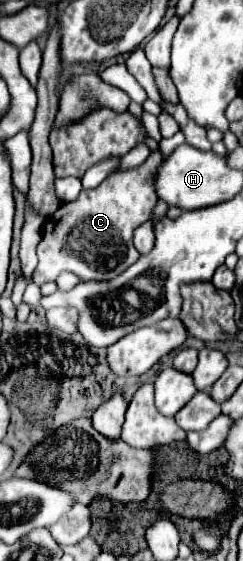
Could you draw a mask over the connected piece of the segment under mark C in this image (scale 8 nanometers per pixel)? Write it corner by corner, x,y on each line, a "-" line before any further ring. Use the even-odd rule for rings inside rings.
150,152
144,164
114,172
94,190
82,190
74,202
62,204
56,214
44,222
42,240
38,244
38,266
48,272
48,284
40,286
42,294
56,292
54,280
60,272
72,272
84,282
112,280
112,276
118,276
140,258
132,244
132,232
150,220
152,208
158,202
156,190
152,188
152,174
160,162
162,152

